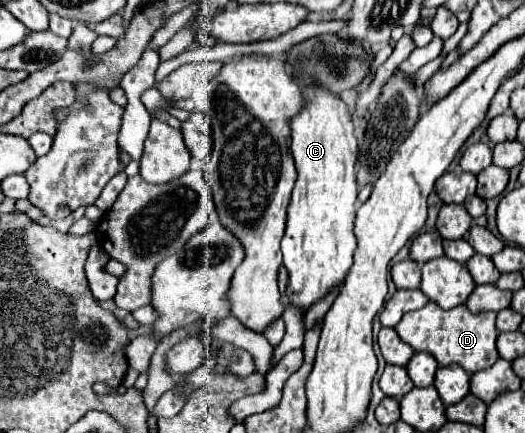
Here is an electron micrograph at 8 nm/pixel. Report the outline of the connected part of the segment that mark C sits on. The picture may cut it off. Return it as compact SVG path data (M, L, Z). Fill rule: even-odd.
M305 86L303 98L305 108L291 120L291 150L297 164L297 182L293 188L291 204L287 210L287 230L281 240L283 252L283 266L289 272L289 284L285 290L287 304L307 312L315 302L323 300L335 288L341 288L349 268L353 266L353 252L357 248L353 236L353 220L357 210L357 182L355 182L355 162L357 162L357 140L353 136L353 120L347 104L341 96L319 88L319 86Z

